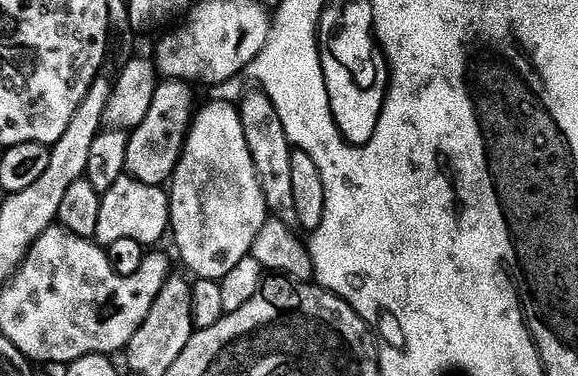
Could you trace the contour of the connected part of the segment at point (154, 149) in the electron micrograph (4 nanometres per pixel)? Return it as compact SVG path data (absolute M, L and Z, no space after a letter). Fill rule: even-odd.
M177 79L159 82L152 97L152 107L148 109L144 121L140 121L140 125L129 132L126 140L126 171L145 187L162 187L178 164L182 144L196 111L194 95L189 86L189 82Z

